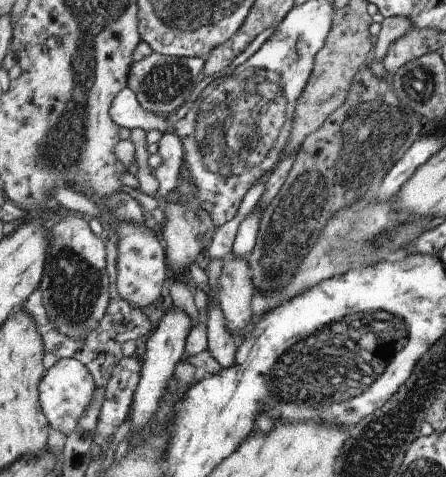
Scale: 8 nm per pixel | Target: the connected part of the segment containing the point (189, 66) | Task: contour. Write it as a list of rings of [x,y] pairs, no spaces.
[[[154,53],[136,61],[130,73],[128,88],[137,96],[141,107],[155,114],[167,116],[178,110],[193,94],[206,69],[206,59],[201,57],[173,57]]]

